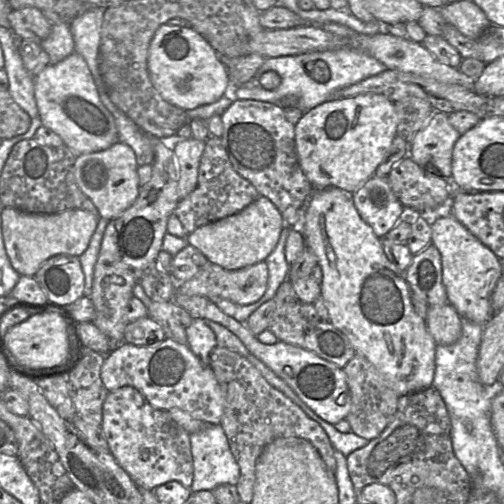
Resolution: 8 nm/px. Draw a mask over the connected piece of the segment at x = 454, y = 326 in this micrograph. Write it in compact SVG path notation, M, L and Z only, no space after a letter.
M448 302L440 306L430 306L426 325L436 345L451 345L462 333L461 317Z

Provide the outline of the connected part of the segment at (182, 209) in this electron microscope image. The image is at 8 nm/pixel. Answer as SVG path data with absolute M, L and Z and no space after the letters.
M210 136L198 167L196 188L181 199L174 210L187 234L206 224L234 215L254 202L259 197L255 187L241 177L232 167L221 137Z

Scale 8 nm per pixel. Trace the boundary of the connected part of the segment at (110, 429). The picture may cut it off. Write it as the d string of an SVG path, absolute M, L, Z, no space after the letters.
M123 386L108 393L103 403L101 429L107 440L109 452L139 489L153 491L156 487L169 481L177 481L190 488L193 482L190 433L173 421L166 410L156 409L151 406L146 398L134 387Z

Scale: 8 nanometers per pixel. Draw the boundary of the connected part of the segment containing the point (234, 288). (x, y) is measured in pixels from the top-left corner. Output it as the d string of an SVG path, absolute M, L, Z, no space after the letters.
M208 261L205 268L193 278L177 283L175 292L186 296L205 297L210 301L212 298L221 298L238 305L249 305L264 295L267 286L268 268L264 261L238 270L226 270Z

